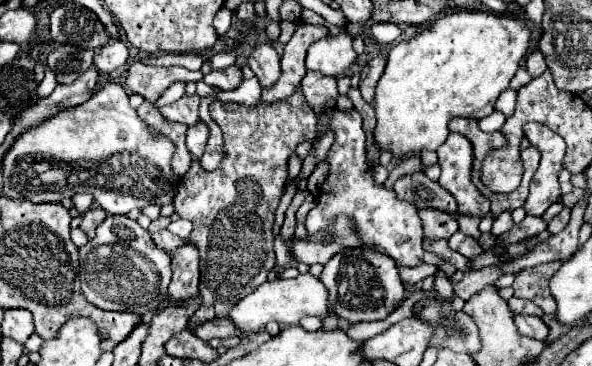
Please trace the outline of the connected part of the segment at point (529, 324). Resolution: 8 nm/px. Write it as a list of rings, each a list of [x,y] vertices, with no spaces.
[[[515,316],[515,324],[517,324],[517,328],[519,328],[519,332],[523,336],[529,336],[529,338],[535,338],[535,340],[541,340],[541,342],[547,340],[549,328],[547,328],[547,324],[541,318],[535,318],[535,316]]]

